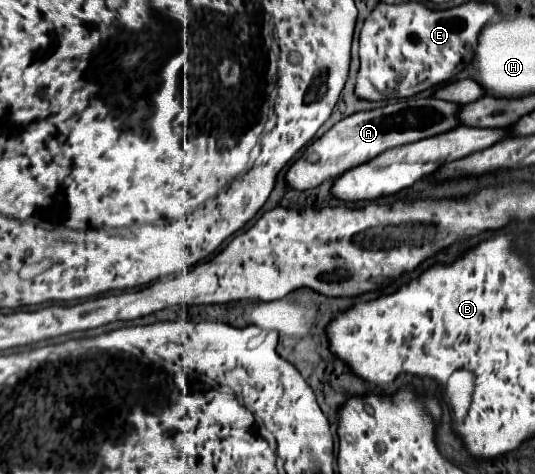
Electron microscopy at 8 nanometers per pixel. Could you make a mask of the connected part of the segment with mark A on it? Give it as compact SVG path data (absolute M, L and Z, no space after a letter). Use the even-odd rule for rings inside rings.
M402 99L398 103L370 109L370 111L358 111L350 117L344 117L338 121L330 131L326 131L320 139L312 141L310 151L320 155L318 163L306 163L302 157L294 161L286 173L286 185L290 189L306 191L322 185L328 179L340 177L344 171L368 163L382 151L390 147L398 147L404 143L414 143L444 131L450 131L452 125L452 113L456 113L456 105L440 99Z

